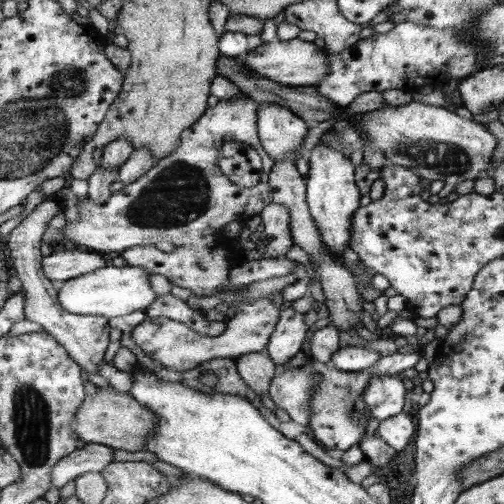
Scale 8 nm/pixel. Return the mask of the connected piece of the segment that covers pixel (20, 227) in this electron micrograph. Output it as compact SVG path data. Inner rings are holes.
M45 195L43 201L27 214L6 236L6 247L11 263L14 265L16 275L23 284L22 292L25 294L25 315L30 322L36 322L44 331L55 337L58 342L68 350L68 353L81 365L88 374L100 374L100 363L110 344L110 329L108 319L104 316L82 316L72 314L61 307L57 299L57 283L46 278L42 270L41 244L46 227L59 210L64 209L61 200L54 195Z

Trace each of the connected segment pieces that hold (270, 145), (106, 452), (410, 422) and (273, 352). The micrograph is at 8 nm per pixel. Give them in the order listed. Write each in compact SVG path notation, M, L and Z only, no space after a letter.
M261 104L257 111L257 133L261 145L273 160L296 160L309 131L306 122L290 108Z
M85 443L82 448L65 456L53 468L52 486L61 489L64 484L90 472L99 473L114 458L112 447L105 444Z
M402 411L386 420L381 420L375 432L394 450L401 451L414 438L416 422L414 422L412 414Z
M282 306L280 320L266 348L276 366L288 362L300 352L309 329L304 312L296 312L291 306Z

